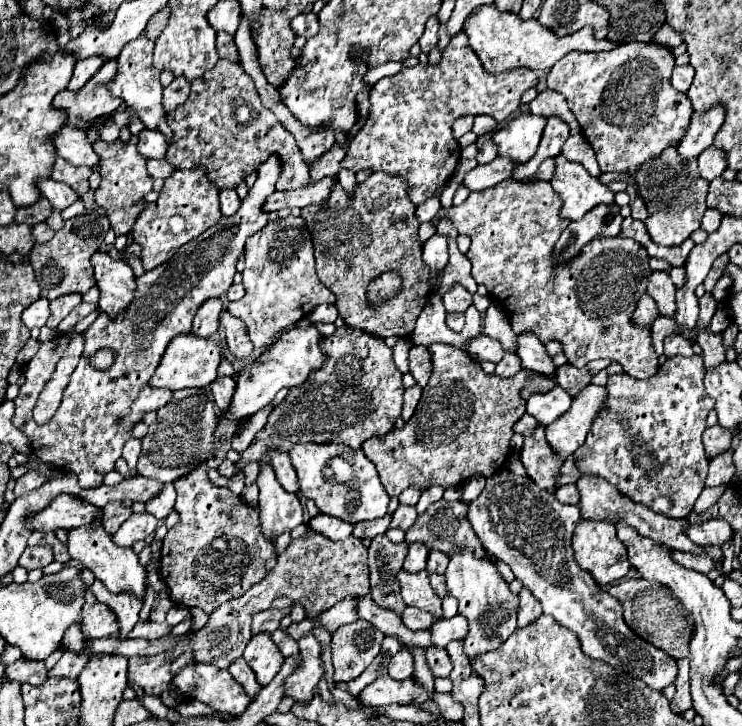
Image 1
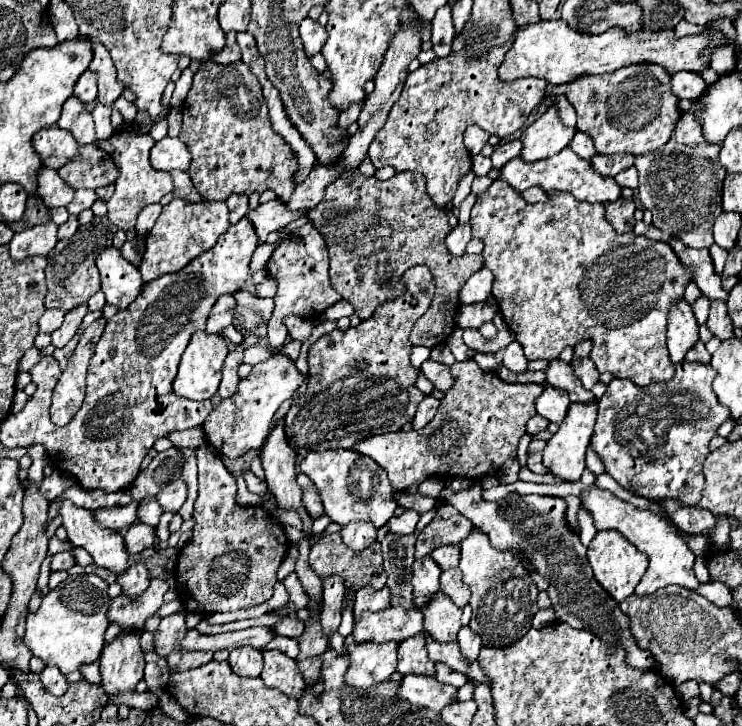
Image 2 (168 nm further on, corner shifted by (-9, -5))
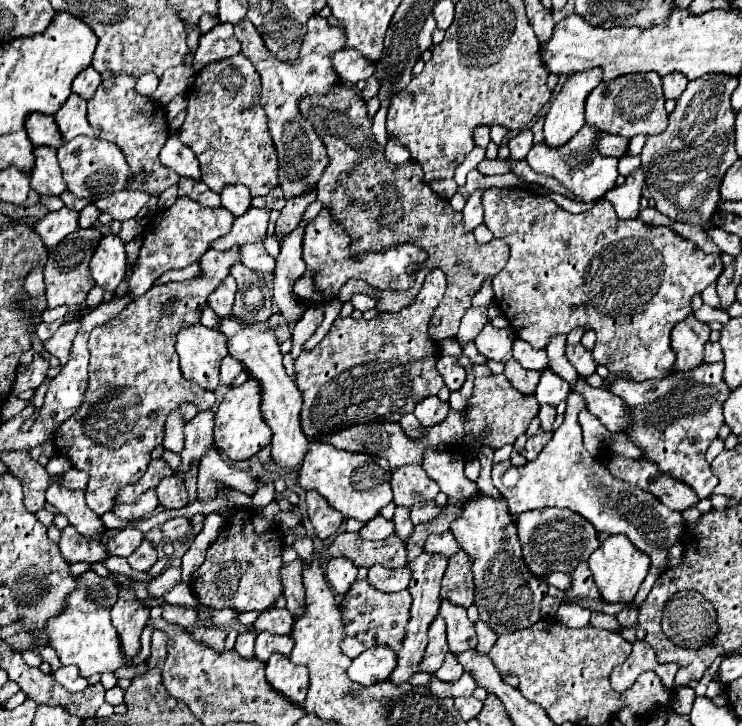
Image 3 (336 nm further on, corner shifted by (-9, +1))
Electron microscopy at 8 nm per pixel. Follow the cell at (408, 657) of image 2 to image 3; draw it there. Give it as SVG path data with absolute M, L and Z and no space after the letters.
M435 618L429 628L429 644L425 648L425 656L419 662L419 672L435 674L441 668L443 656L447 654L447 638L445 638L445 624L443 618Z

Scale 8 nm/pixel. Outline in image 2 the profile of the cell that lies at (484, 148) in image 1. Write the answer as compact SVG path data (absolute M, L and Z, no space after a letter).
M511 140L495 146L491 160L495 168L503 168L511 158L517 158L517 156L521 156L521 140Z

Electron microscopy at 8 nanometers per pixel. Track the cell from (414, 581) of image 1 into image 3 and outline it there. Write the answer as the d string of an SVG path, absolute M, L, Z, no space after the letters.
M447 600L441 602L439 616L447 622L447 640L453 654L467 652L475 648L475 628L467 618L467 610L459 608Z

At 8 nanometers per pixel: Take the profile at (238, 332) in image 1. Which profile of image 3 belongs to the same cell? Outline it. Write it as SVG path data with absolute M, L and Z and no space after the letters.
M235 264L235 268L231 268L231 276L237 280L239 288L233 304L233 318L237 316L237 320L251 326L265 324L273 314L271 286L265 276L245 268L243 264Z

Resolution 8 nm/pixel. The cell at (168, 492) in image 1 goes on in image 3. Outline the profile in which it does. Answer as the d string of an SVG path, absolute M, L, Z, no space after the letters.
M177 516L177 518L171 518L165 522L165 526L161 528L163 530L163 538L169 540L169 542L185 542L189 540L189 520L183 518L183 516Z

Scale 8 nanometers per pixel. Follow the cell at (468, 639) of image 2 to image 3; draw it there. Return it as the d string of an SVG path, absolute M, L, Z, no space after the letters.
M481 620L475 624L475 630L477 630L477 648L475 650L479 654L487 654L489 648L491 648L491 644L495 644L497 634L485 622L481 622Z

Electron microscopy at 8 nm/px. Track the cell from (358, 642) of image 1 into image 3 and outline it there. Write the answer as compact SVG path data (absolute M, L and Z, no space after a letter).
M381 644L359 654L347 672L351 680L369 686L387 680L395 670L395 664L397 664L397 654L391 648Z

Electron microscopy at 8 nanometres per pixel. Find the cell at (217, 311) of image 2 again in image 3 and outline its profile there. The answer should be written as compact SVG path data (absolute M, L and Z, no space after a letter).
M229 276L207 300L207 304L213 308L213 312L219 316L219 318L229 318L231 316L231 306L233 306L233 300L235 300L235 294L237 294L237 284L233 280L233 276Z

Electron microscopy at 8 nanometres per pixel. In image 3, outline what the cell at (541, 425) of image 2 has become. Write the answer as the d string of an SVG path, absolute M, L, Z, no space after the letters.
M541 406L539 408L539 420L541 420L541 430L545 430L545 432L551 432L551 424L553 424L553 420L555 420L555 408L553 406Z

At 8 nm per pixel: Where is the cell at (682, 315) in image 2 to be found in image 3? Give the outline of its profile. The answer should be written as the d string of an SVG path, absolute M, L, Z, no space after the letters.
M693 314L675 324L671 332L671 348L677 352L675 370L687 370L703 362L703 344L709 340L709 326Z

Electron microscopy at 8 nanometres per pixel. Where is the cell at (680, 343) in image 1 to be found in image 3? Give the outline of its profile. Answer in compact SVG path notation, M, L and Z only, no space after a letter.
M707 342L705 344L705 362L719 362L723 360L723 352L717 342Z

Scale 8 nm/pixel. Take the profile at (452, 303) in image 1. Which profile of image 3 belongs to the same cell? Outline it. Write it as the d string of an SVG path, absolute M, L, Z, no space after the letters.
M469 308L465 312L465 316L461 318L461 326L459 326L459 334L457 334L457 340L463 344L463 342L469 342L469 340L475 340L475 336L481 332L481 328L489 322L489 316L487 316L487 308Z

